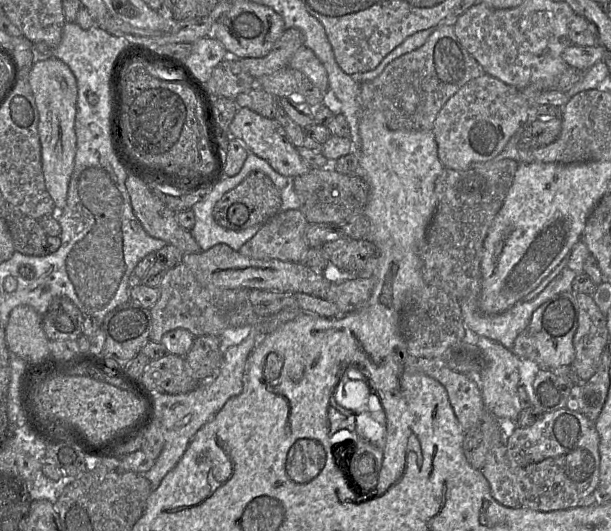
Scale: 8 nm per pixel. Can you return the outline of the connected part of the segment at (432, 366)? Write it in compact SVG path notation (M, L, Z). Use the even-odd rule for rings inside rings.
M416 357L416 371L439 381L445 387L451 407L464 431L473 428L481 420L486 411L486 407L483 402L478 380L474 380L463 373L451 370L435 359L424 357Z

